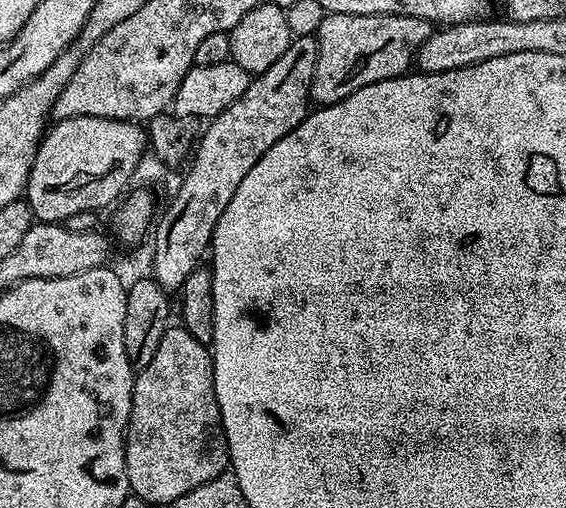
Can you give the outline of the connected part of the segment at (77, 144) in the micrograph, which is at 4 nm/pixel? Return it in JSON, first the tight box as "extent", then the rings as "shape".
{"extent":[24,116,146,224],"shape":[[[94,116],[57,120],[41,138],[25,187],[24,199],[29,201],[34,221],[61,224],[73,214],[112,205],[130,187],[136,163],[146,151],[146,129],[132,120]]]}

